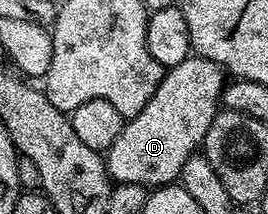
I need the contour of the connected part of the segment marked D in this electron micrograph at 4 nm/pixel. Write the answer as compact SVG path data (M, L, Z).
M195 54L178 62L178 66L167 69L158 90L154 90L154 98L150 98L150 102L146 102L138 114L125 119L122 134L114 138L114 146L107 150L108 174L113 181L116 184L138 183L145 186L163 186L179 181L182 166L186 166L191 156L197 155L206 138L206 130L210 130L210 122L214 122L222 104L225 83L223 68Z

